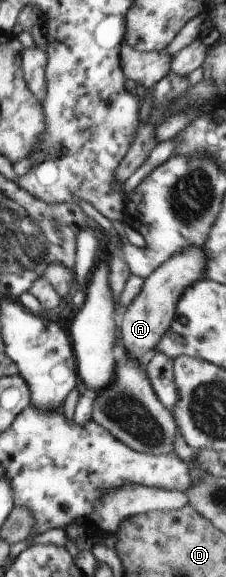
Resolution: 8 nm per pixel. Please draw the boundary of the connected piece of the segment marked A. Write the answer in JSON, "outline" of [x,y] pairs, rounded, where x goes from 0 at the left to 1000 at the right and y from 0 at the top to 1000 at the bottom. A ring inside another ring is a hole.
{"outline":[[[827,428],[819,435],[765,442],[739,449],[704,466],[686,466],[637,492],[624,508],[575,525],[522,551],[522,588],[549,612],[571,619],[619,622],[659,608],[690,608],[704,591],[739,577],[757,558],[774,553],[774,532],[801,511],[827,497],[907,482],[907,463],[916,463],[916,442],[881,428]]]}

